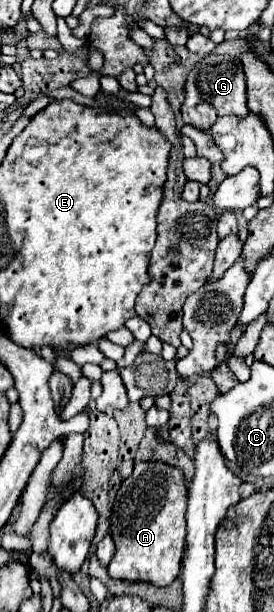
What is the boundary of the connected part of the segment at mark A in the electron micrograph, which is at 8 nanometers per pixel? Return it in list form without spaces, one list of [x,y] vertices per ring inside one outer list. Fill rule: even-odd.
[[[137,461],[133,473],[119,485],[111,513],[111,535],[115,541],[115,555],[109,563],[109,575],[113,579],[149,581],[165,587],[173,583],[181,571],[185,553],[185,511],[187,511],[187,485],[183,471],[163,461]]]

